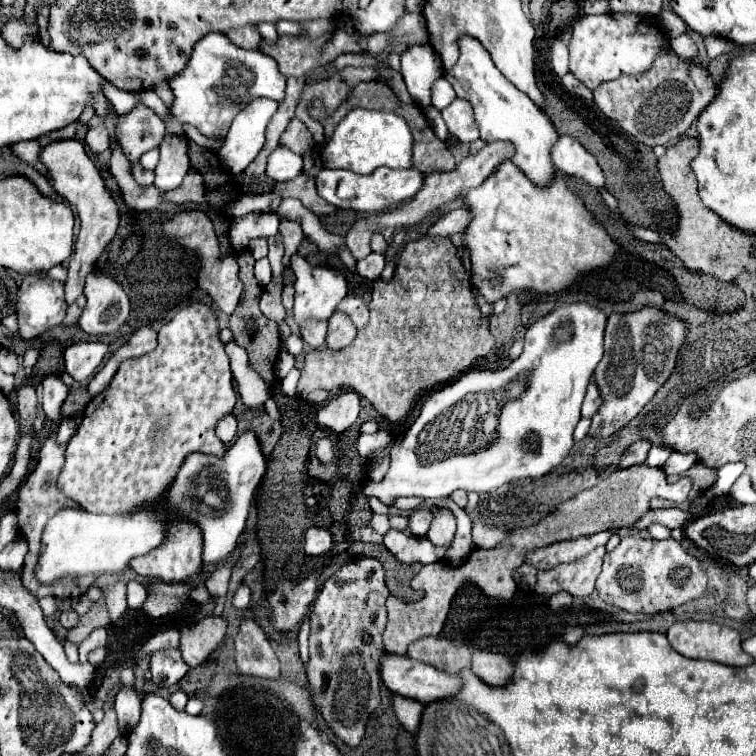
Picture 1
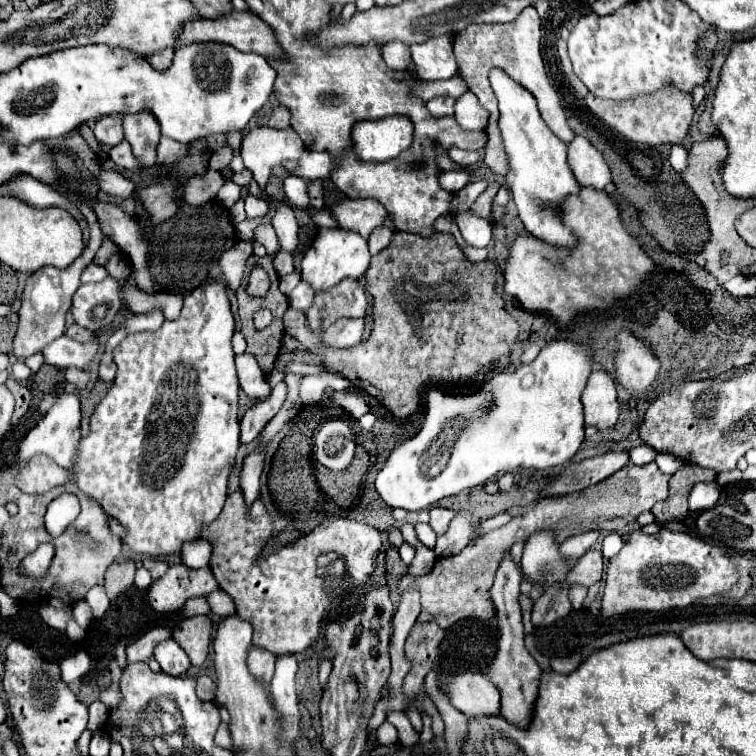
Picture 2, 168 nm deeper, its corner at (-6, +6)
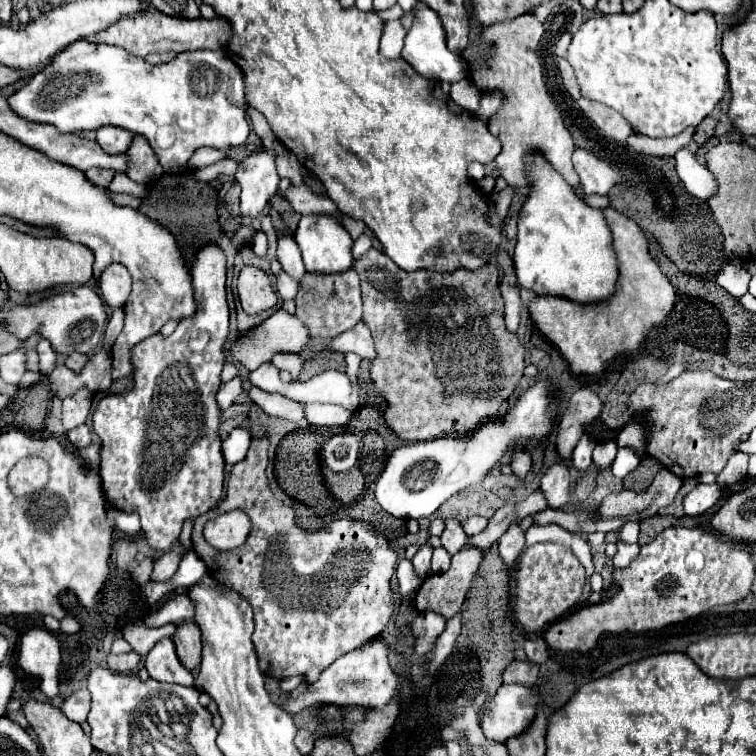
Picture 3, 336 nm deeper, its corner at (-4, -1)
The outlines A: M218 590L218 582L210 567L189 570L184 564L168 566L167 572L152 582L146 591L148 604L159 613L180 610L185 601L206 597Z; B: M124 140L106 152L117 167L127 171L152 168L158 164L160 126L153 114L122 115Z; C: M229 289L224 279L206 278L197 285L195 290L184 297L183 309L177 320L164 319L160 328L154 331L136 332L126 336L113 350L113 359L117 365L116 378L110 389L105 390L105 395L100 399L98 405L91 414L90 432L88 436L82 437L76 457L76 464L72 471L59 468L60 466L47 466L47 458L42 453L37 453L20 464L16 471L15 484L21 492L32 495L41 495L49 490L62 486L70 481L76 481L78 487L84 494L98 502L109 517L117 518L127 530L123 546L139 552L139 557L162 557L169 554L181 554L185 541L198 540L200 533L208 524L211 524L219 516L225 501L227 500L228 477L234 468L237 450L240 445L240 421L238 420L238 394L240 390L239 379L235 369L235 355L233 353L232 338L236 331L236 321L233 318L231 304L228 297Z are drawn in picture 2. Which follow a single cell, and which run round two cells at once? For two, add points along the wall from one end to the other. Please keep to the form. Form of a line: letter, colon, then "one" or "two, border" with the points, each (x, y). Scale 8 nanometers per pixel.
A: one
B: two, border (124, 138), (131, 148), (132, 155), (142, 168)
C: one

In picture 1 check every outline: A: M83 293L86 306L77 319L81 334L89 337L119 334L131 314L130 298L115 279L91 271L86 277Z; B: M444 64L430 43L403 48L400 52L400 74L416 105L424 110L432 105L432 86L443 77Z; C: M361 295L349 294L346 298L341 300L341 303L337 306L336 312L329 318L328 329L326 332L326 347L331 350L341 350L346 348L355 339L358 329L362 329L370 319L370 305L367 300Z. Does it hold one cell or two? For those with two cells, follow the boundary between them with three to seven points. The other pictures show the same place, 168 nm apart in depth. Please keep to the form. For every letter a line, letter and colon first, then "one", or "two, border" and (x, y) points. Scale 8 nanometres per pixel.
A: one
B: one
C: two, border (336, 311), (344, 311), (357, 329)

